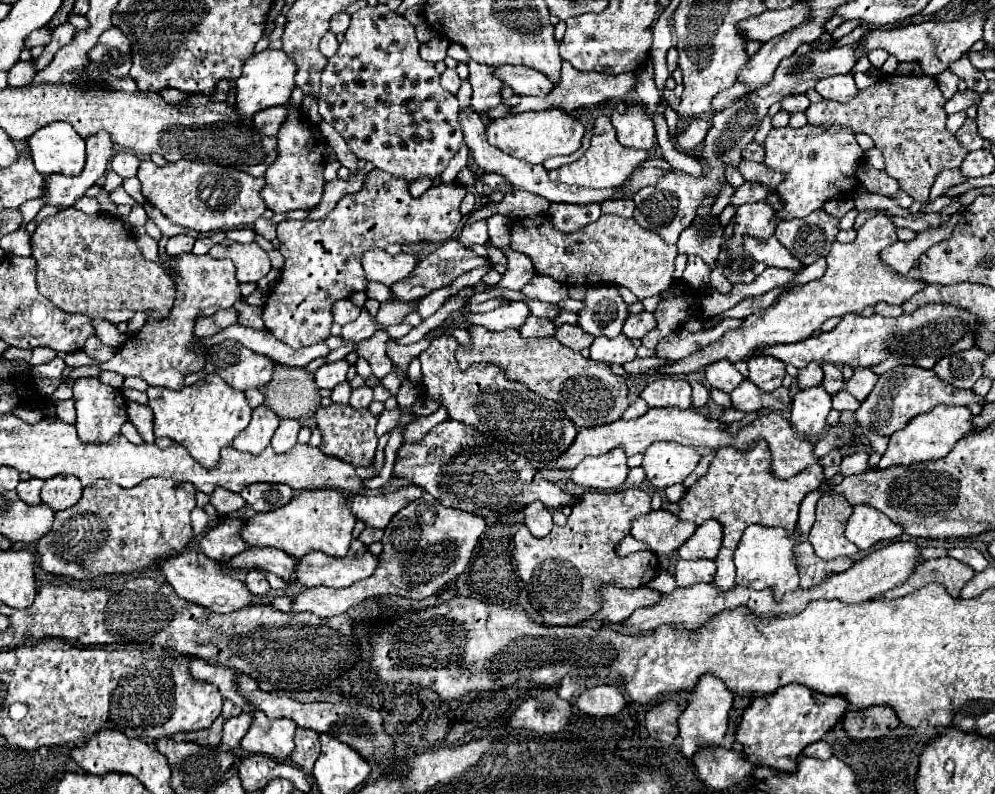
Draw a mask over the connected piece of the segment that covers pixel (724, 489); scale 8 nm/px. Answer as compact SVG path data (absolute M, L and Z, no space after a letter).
M766 440L754 442L748 450L738 448L720 448L710 462L708 472L698 478L680 498L680 518L690 520L694 524L704 524L706 520L714 518L724 528L724 544L716 558L716 576L714 584L720 590L728 590L734 586L734 564L732 554L744 534L744 530L750 524L762 524L762 526L782 526L782 528L796 528L798 522L798 506L804 500L804 496L812 490L816 490L824 480L824 468L820 464L814 464L806 468L802 474L792 478L782 479L770 472L770 450Z

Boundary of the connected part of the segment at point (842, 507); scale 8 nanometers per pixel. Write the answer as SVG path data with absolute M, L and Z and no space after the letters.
M822 496L816 506L816 522L808 534L814 552L822 560L838 556L856 556L858 548L846 540L844 528L852 514L852 506L842 498Z

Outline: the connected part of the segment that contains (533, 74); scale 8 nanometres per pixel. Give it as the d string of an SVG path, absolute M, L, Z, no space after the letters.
M496 66L494 76L520 96L544 96L554 88L546 76L528 66Z

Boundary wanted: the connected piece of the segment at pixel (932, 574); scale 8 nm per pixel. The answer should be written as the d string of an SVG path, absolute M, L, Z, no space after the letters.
M944 556L944 558L936 558L936 560L926 560L924 564L920 564L920 568L908 578L908 582L904 582L902 586L896 586L892 588L890 592L884 594L886 600L892 600L892 598L900 598L900 596L906 596L930 582L938 582L938 584L944 584L948 594L958 598L960 596L960 588L966 584L966 580L970 580L974 576L974 568L970 568L968 564L956 560L956 558L950 558L950 556Z

